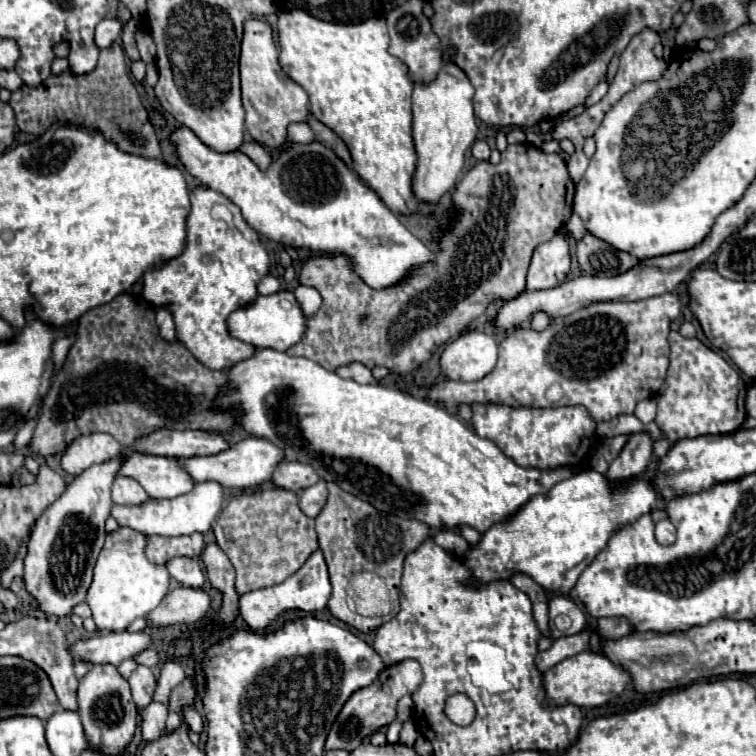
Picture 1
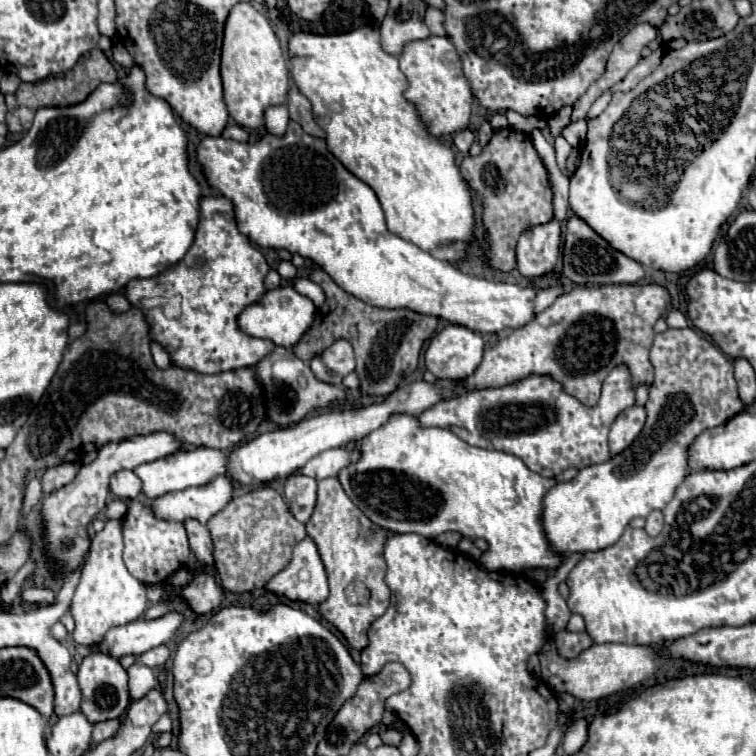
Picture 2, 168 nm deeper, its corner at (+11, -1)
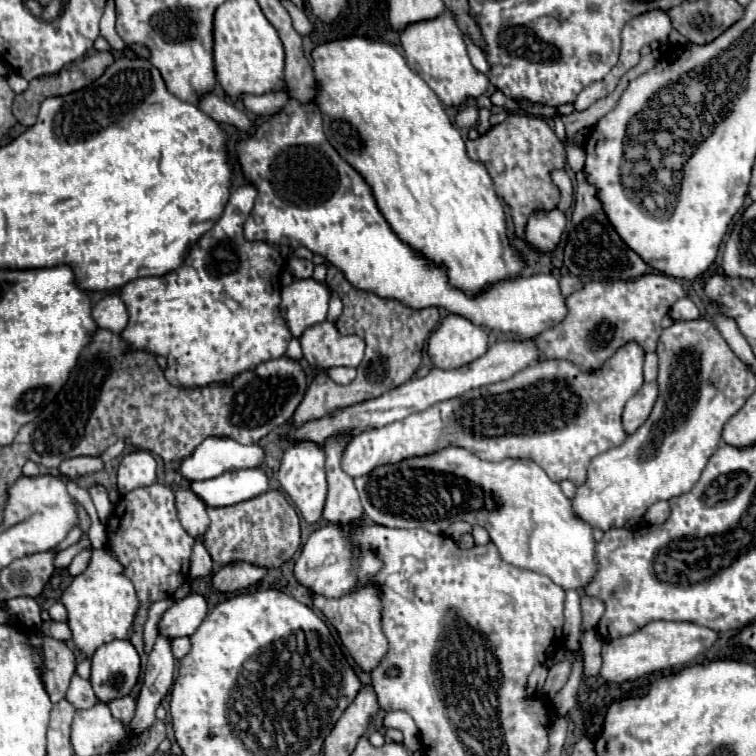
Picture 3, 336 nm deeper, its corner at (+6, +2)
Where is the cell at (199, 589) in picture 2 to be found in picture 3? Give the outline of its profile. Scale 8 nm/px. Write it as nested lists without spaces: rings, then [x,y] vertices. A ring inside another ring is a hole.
[[[236,561],[236,563],[222,567],[214,575],[212,583],[218,591],[238,591],[238,589],[246,589],[250,585],[256,585],[264,575],[268,575],[268,569],[250,565],[246,561]]]

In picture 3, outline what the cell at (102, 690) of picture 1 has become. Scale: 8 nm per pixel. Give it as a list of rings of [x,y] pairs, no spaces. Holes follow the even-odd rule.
[[[128,639],[110,641],[96,649],[92,657],[90,683],[100,701],[130,695],[140,677],[140,655]]]

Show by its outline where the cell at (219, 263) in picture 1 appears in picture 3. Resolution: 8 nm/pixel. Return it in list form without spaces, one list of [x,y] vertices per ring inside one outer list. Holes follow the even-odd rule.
[[[242,185],[232,191],[230,201],[220,221],[206,231],[190,249],[184,263],[160,277],[140,277],[120,289],[130,315],[126,329],[120,333],[130,349],[164,355],[168,365],[164,369],[166,379],[178,387],[206,387],[212,383],[230,385],[230,381],[244,371],[256,369],[262,361],[278,359],[286,353],[286,345],[292,333],[280,313],[280,271],[284,259],[276,247],[268,243],[252,243],[244,237],[244,221],[252,211],[256,199],[254,185]]]

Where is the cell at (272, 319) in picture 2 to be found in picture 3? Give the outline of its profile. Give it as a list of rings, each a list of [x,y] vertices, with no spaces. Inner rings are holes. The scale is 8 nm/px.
[[[296,279],[282,289],[282,315],[294,337],[300,337],[306,327],[326,319],[332,289],[316,279]]]

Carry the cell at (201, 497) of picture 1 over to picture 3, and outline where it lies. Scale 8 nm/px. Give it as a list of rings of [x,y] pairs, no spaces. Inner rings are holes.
[[[242,469],[224,473],[222,477],[194,481],[192,489],[208,507],[226,507],[266,493],[270,479],[262,469]]]

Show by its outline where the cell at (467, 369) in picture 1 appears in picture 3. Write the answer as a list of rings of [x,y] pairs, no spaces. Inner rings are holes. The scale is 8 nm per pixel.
[[[448,313],[428,339],[428,355],[438,369],[458,369],[482,357],[488,349],[488,335],[462,315]]]

